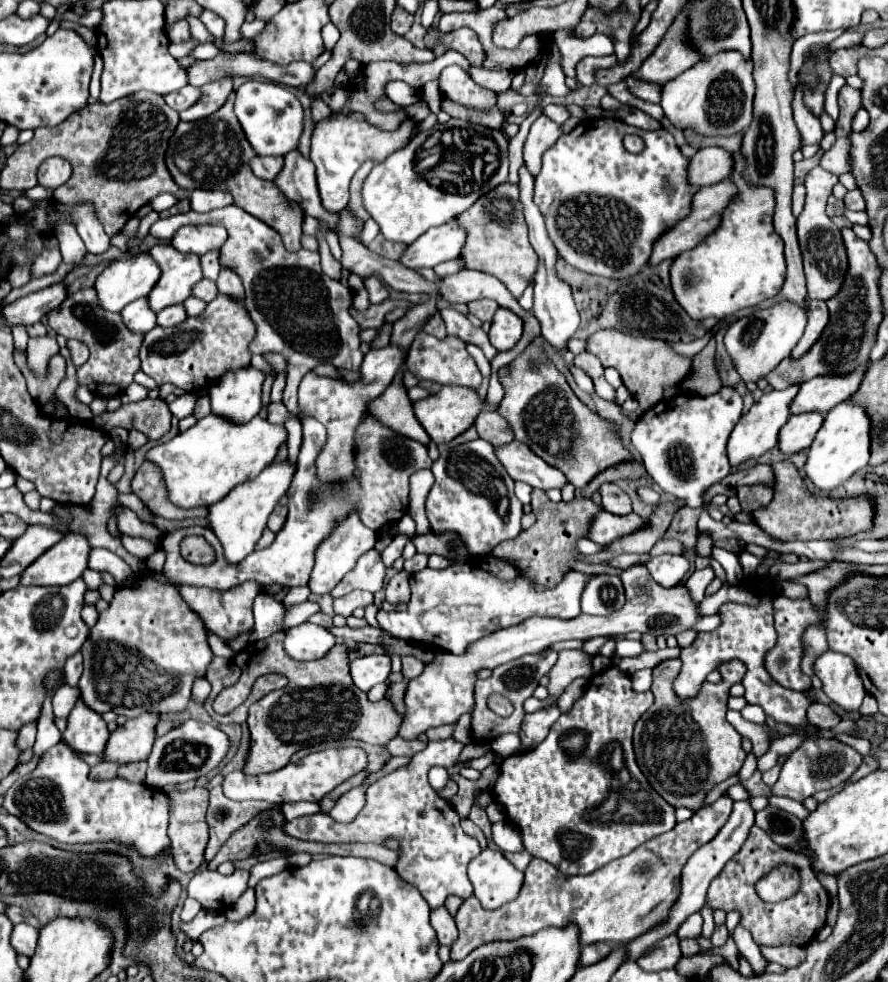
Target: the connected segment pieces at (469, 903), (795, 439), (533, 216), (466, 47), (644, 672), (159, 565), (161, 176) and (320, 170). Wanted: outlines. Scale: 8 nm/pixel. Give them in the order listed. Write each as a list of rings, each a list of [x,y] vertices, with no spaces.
[[[719,797],[719,801],[699,809],[689,821],[677,823],[673,827],[673,829],[683,829],[685,831],[685,847],[673,849],[673,855],[669,855],[669,849],[665,849],[665,847],[663,847],[661,853],[657,853],[657,849],[649,849],[647,845],[639,845],[629,855],[619,857],[619,859],[607,863],[603,869],[597,869],[595,873],[581,875],[581,877],[567,877],[567,875],[559,873],[551,863],[547,863],[543,859],[533,859],[529,863],[529,867],[525,869],[525,881],[523,881],[523,887],[521,887],[521,893],[519,893],[517,899],[513,899],[513,901],[505,903],[503,907],[493,909],[493,911],[485,911],[473,895],[461,903],[461,907],[455,915],[455,921],[457,921],[457,927],[459,927],[459,939],[451,947],[451,959],[453,961],[465,959],[479,945],[485,945],[485,943],[491,943],[491,941],[515,941],[515,939],[521,939],[525,935],[533,935],[533,933],[537,933],[541,929],[547,929],[547,927],[575,925],[579,929],[583,947],[599,943],[599,941],[605,941],[605,943],[627,943],[627,941],[631,941],[633,937],[637,937],[643,931],[655,927],[659,921],[663,921],[667,917],[671,905],[679,897],[679,877],[681,877],[683,865],[693,855],[693,851],[697,851],[701,845],[709,843],[719,833],[719,829],[729,819],[729,813],[731,813],[731,799],[729,797]]]
[[[815,411],[791,415],[789,421],[783,425],[783,429],[779,431],[779,445],[777,447],[785,455],[795,455],[803,449],[809,449],[821,423],[823,423],[823,415],[815,413]]]
[[[523,165],[519,169],[519,187],[521,187],[521,201],[523,201],[523,207],[525,207],[525,219],[527,219],[527,225],[529,225],[529,239],[531,239],[531,245],[539,257],[539,267],[533,275],[533,293],[535,293],[535,305],[533,305],[533,315],[539,319],[541,323],[541,333],[543,337],[555,347],[555,351],[561,355],[565,367],[569,369],[573,365],[573,359],[575,355],[569,351],[567,347],[567,341],[575,335],[577,327],[579,327],[579,313],[577,313],[577,307],[575,307],[575,301],[573,301],[573,295],[571,295],[571,285],[561,281],[559,275],[557,275],[557,269],[555,269],[555,261],[557,261],[557,249],[555,245],[551,243],[549,235],[547,235],[547,229],[545,229],[545,221],[543,221],[543,215],[539,213],[537,205],[533,203],[533,177],[531,173],[527,171],[527,167]]]
[[[461,27],[461,29],[455,29],[451,33],[441,33],[439,29],[427,29],[427,35],[425,35],[425,45],[427,49],[435,49],[437,43],[443,43],[447,49],[453,49],[453,51],[459,51],[463,53],[471,65],[475,67],[483,67],[485,63],[485,51],[483,51],[483,45],[479,41],[479,37],[467,29],[467,27]]]
[[[641,669],[631,675],[631,683],[635,691],[647,691],[651,687],[651,669]]]
[[[157,549],[149,559],[147,559],[147,567],[153,569],[153,571],[161,571],[163,569],[163,563],[165,563],[165,551],[163,549]]]
[[[137,91],[109,105],[101,101],[89,103],[71,113],[55,129],[35,129],[35,137],[19,145],[7,159],[1,171],[1,189],[21,191],[35,187],[39,165],[49,157],[63,157],[73,165],[73,175],[65,185],[55,189],[55,201],[67,207],[91,203],[105,233],[117,235],[137,209],[147,205],[155,195],[167,191],[177,199],[189,197],[189,191],[173,181],[165,165],[165,151],[177,123],[179,113],[157,93]]]
[[[359,111],[351,113],[329,113],[321,119],[311,137],[311,161],[317,167],[317,185],[321,193],[321,201],[329,211],[343,211],[349,201],[349,183],[357,169],[365,161],[381,163],[397,149],[403,149],[413,131],[413,121],[405,119],[395,131],[383,131],[377,125],[371,125],[367,117]]]

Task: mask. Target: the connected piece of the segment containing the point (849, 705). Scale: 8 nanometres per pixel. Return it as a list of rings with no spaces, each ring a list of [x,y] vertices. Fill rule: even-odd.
[[[837,651],[821,653],[815,661],[815,675],[821,679],[823,691],[833,703],[847,711],[859,711],[865,687],[849,655]]]

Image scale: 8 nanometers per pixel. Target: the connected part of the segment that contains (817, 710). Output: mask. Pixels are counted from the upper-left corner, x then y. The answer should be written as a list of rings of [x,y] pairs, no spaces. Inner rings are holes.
[[[813,703],[807,711],[807,717],[811,723],[819,725],[821,729],[833,729],[839,721],[841,721],[841,715],[837,711],[833,711],[833,707],[825,705],[825,703]]]

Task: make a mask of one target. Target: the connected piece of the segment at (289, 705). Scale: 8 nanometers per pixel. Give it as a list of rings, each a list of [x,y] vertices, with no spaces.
[[[277,633],[263,641],[251,643],[239,655],[243,659],[239,661],[243,673],[275,671],[289,677],[287,687],[267,693],[249,709],[247,723],[251,731],[251,751],[243,769],[245,773],[261,775],[279,771],[289,763],[293,753],[323,741],[359,739],[373,745],[387,745],[397,737],[401,715],[395,711],[393,703],[389,699],[371,703],[367,693],[355,689],[349,675],[349,645],[337,643],[323,659],[317,661],[295,661],[283,651],[283,637],[283,633]]]

